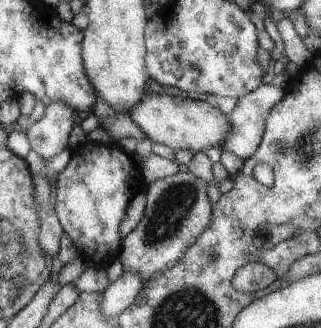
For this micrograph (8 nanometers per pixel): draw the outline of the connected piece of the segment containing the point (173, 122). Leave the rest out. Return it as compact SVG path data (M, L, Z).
M150 90L146 91L146 95L132 106L125 116L128 116L151 141L168 145L174 151L196 152L203 151L209 146L219 146L230 131L230 120L227 114L222 113L208 101L157 94Z

